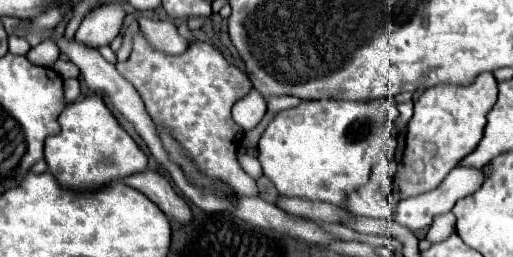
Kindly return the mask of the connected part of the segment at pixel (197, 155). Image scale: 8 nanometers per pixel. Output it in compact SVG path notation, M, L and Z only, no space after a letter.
M141 30L133 34L129 60L117 62L117 68L137 88L149 116L179 140L203 174L221 178L239 194L259 194L255 180L245 174L237 162L237 148L243 130L231 118L233 104L253 88L247 74L229 64L225 56L207 42L195 42L185 54L171 56L153 48Z

